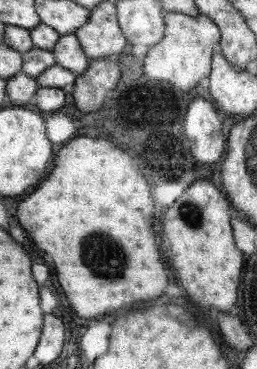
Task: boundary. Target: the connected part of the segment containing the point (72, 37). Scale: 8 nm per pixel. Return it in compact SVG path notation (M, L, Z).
M75 33L61 36L61 39L57 41L53 54L58 65L76 76L85 73L90 65L90 58L84 53Z

